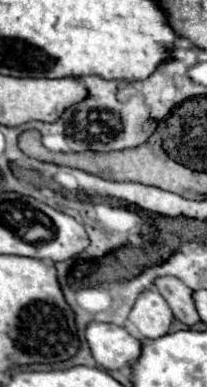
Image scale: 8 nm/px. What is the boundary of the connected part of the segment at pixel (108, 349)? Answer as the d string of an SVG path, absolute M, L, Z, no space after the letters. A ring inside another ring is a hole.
M89 321L85 341L93 359L107 371L127 367L129 359L137 359L137 351L141 351L141 341L113 323Z

